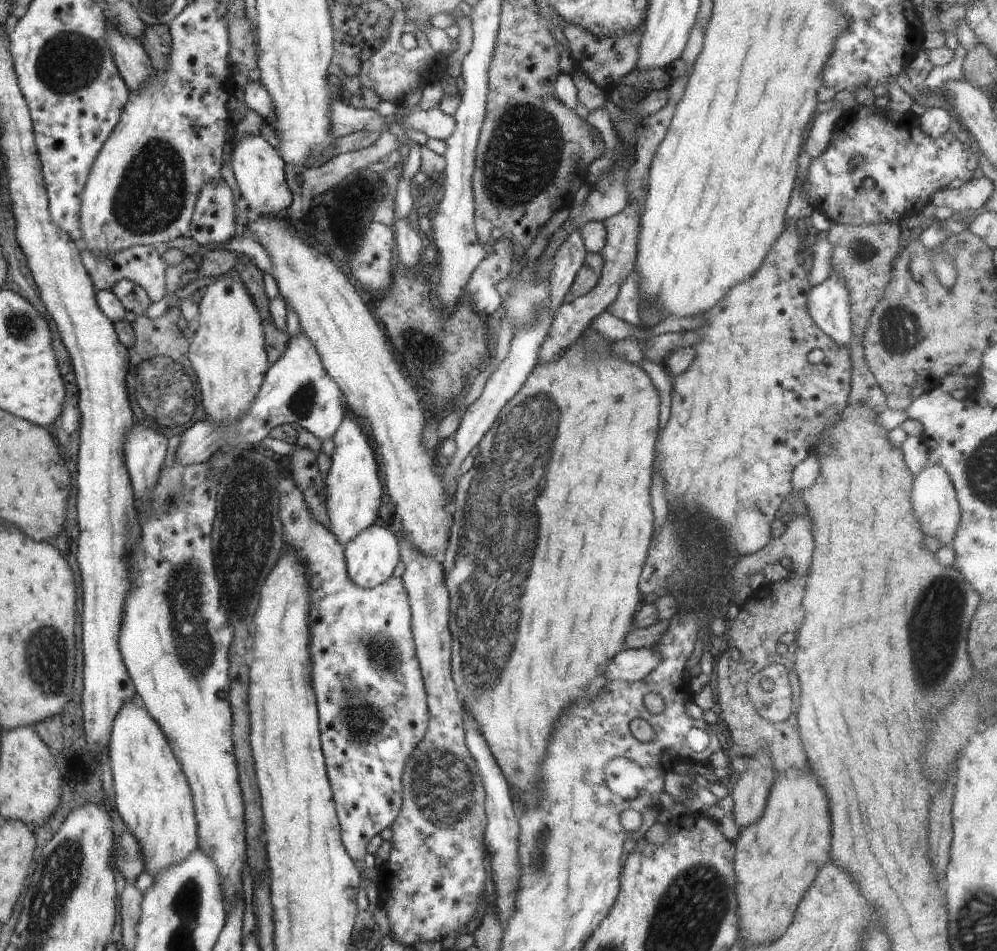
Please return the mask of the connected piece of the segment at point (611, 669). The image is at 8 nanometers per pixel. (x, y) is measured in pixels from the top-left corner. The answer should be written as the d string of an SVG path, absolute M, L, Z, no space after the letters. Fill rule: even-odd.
M652 648L628 649L614 656L606 666L606 678L622 682L634 682L648 676L662 662L660 654Z

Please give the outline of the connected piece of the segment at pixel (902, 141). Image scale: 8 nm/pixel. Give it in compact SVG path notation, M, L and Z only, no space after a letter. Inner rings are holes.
M874 104L871 106L856 106L853 109L848 109L834 123L832 130L832 140L828 144L828 148L818 156L818 158L812 158L810 162L810 168L808 168L808 178L806 178L806 194L808 194L808 200L812 204L813 210L820 210L824 216L829 220L841 223L844 225L862 225L862 224L881 224L881 223L902 223L904 220L908 220L913 215L921 215L924 208L930 203L932 196L941 190L948 187L949 183L955 178L960 180L972 181L977 174L979 174L979 155L972 143L972 141L964 136L955 136L949 130L940 137L929 136L928 133L924 133L921 125L919 124L919 116L912 113L910 110L904 114L894 112L888 107L884 109L877 108ZM866 178L872 178L874 180L874 188L872 190L865 190L862 183Z

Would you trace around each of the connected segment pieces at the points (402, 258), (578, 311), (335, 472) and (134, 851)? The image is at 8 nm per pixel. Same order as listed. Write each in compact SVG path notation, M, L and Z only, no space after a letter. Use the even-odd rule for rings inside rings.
M397 218L393 228L395 236L395 256L406 268L416 268L421 262L422 248L426 240L422 233L412 228L407 218Z
M627 202L626 208L608 218L604 224L607 228L607 239L601 254L604 258L604 266L600 273L598 284L588 292L588 294L576 297L572 302L562 303L558 306L558 310L554 312L552 318L552 326L548 330L546 340L540 346L538 352L538 364L548 364L548 362L556 362L560 360L560 356L572 346L576 344L578 338L582 337L586 330L590 327L590 322L608 310L608 306L618 298L620 284L626 280L634 272L634 264L636 264L636 254L638 250L638 230L640 206L638 203Z
M349 408L342 424L332 436L334 451L331 456L331 467L326 476L326 512L328 512L328 526L336 542L342 546L350 544L355 536L374 525L379 517L378 508L382 500L382 477L378 456L368 435L362 426L348 416Z
M126 829L122 836L119 837L118 846L120 854L115 856L115 863L118 871L124 876L124 880L135 884L136 878L140 876L144 868L144 858L142 858L142 850L140 844L136 842L134 834Z

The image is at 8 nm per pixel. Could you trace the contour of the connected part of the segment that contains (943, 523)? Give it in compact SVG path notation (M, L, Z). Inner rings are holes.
M929 459L926 466L913 478L911 498L920 530L925 535L936 538L942 547L952 545L960 524L961 509L957 502L954 486L946 470L940 464L932 463L932 460Z

